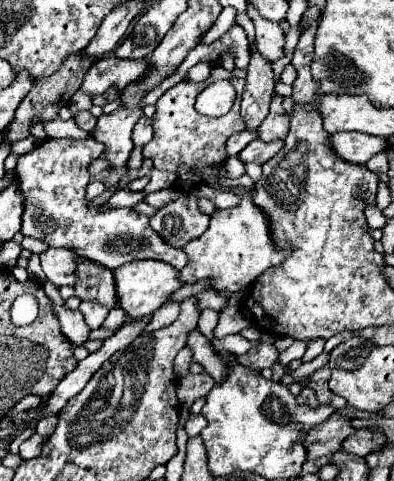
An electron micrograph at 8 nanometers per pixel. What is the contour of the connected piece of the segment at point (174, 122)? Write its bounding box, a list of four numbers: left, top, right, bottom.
[143,67,245,191]

